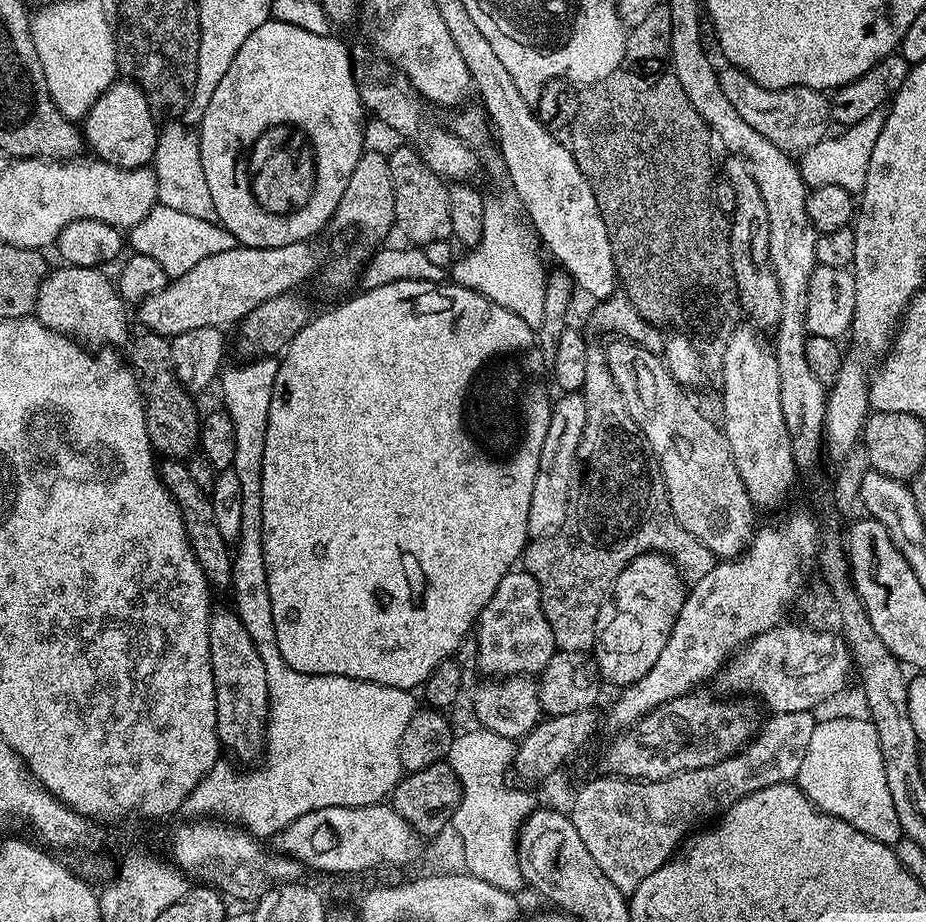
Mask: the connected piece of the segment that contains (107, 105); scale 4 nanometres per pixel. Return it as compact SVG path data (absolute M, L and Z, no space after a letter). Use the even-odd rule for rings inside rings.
M135 82L110 85L94 102L82 121L82 136L99 159L115 168L143 168L153 163L158 124L153 119L146 93Z

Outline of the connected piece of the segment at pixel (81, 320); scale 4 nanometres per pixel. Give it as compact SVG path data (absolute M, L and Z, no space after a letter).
M60 266L60 269L49 271L44 281L40 284L38 298L36 299L35 319L41 320L45 326L61 332L63 336L70 336L77 343L90 350L102 350L105 348L118 348L127 345L130 340L128 332L128 312L126 302L116 290L116 285L107 276L107 271L100 268L74 268L71 266Z

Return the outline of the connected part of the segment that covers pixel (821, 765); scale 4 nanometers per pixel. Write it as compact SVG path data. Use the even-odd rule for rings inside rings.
M836 716L833 720L821 719L816 725L814 735L810 737L810 746L806 746L806 758L798 770L795 783L808 795L811 804L820 811L845 820L854 830L862 830L870 838L893 846L902 837L894 814L894 802L890 799L890 789L886 787L886 766L882 766L882 750L878 746L878 734L871 719L859 720L856 716Z

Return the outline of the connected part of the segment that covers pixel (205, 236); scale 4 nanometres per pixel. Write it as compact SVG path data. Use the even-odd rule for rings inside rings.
M157 204L150 214L138 222L128 232L129 247L137 255L154 258L170 278L181 276L191 267L196 266L202 258L236 248L233 235L221 227L217 221L210 222L195 218L183 212Z

